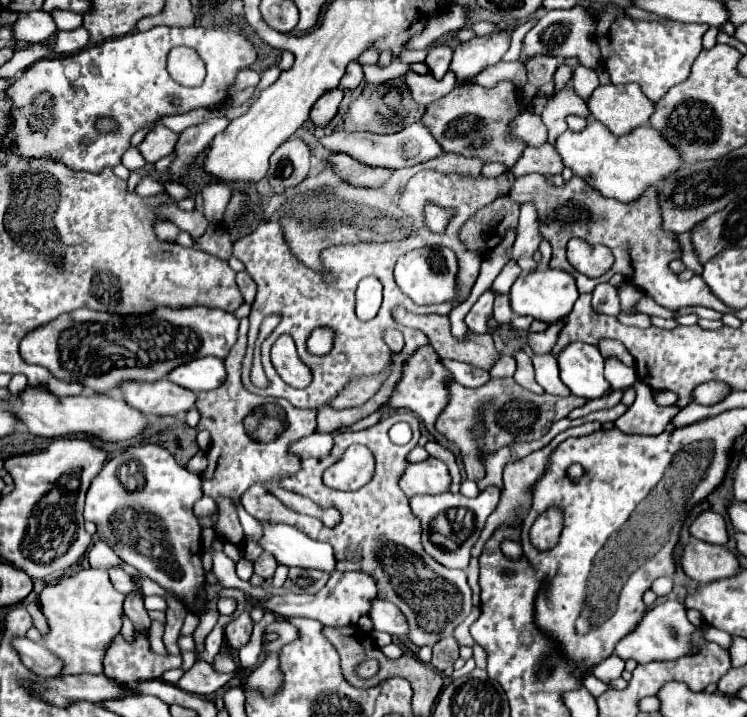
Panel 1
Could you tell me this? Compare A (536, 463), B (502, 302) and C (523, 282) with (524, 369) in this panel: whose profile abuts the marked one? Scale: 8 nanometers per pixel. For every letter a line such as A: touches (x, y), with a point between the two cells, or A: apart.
A: apart
B: apart
C: apart

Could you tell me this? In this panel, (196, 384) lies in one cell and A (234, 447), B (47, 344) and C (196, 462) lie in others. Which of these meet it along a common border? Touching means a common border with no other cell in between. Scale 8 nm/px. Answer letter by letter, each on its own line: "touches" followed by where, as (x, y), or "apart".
A: touches (223, 380)
B: touches (195, 358)
C: apart

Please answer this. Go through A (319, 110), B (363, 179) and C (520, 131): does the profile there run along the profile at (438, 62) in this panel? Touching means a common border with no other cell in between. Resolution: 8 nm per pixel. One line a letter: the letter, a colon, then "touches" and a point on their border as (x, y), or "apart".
A: apart
B: apart
C: apart

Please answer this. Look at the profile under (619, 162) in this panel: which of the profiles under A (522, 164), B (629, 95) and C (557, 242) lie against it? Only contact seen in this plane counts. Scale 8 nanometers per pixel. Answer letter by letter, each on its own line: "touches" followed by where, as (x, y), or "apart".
A: touches (559, 155)
B: touches (610, 130)
C: touches (610, 197)

